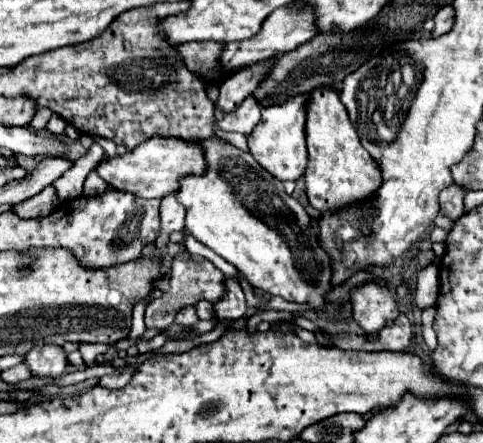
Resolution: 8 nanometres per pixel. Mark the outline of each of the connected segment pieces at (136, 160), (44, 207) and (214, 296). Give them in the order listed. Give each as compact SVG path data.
M152 137L124 155L106 157L106 161L98 163L94 171L118 191L126 191L142 199L152 199L152 197L162 199L168 193L178 191L180 177L190 173L200 175L204 173L204 169L206 169L206 161L198 143L186 143L174 137Z
M44 187L44 191L40 191L38 195L32 195L30 199L14 205L12 211L16 211L16 215L20 215L22 219L34 219L34 217L50 215L56 207L58 207L56 189Z
M180 251L172 263L172 279L170 279L170 291L166 291L160 299L152 301L146 307L146 329L166 329L174 323L176 313L186 305L196 305L200 299L208 299L210 303L218 301L224 295L224 275L220 269L216 269L208 259L200 255L190 255L188 251Z

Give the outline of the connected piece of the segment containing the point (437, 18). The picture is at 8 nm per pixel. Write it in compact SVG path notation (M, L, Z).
M446 5L442 7L436 15L434 15L434 29L432 29L432 37L440 37L444 33L448 33L452 27L452 7Z

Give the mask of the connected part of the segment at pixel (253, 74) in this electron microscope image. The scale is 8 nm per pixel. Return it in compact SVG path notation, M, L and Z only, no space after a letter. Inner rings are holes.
M266 59L264 63L248 65L236 73L232 73L230 77L226 77L224 83L220 85L220 95L218 95L216 105L224 113L236 111L236 107L260 85L260 81L266 77L270 67L272 67L272 59Z

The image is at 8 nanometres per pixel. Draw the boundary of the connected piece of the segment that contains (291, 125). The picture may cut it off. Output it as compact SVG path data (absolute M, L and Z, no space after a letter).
M296 95L282 105L272 105L262 109L262 119L248 135L250 155L276 179L296 181L308 163L306 143L304 143L304 95Z

